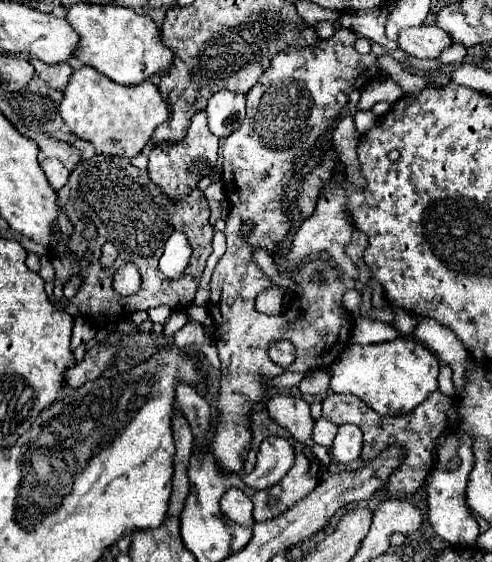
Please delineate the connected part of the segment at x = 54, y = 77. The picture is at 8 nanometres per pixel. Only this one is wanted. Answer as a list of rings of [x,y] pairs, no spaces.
[[[32,58],[30,64],[34,66],[36,74],[38,74],[46,84],[50,84],[50,88],[54,88],[54,90],[64,90],[66,84],[68,84],[68,80],[70,80],[70,76],[72,76],[72,72],[74,72],[74,68],[72,68],[70,64],[48,66],[48,64],[44,64],[44,62],[38,60],[38,58]]]

